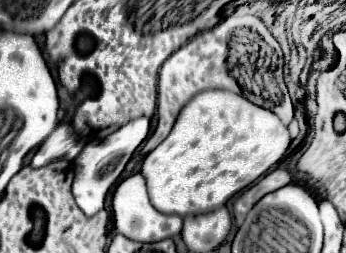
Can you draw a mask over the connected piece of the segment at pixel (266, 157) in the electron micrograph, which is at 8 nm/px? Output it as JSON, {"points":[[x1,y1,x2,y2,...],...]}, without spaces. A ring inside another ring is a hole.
{"points":[[202,91,180,111,170,135,142,163,150,201,158,211,182,217,218,209,274,167,290,143,290,131,276,113,232,91]]}

